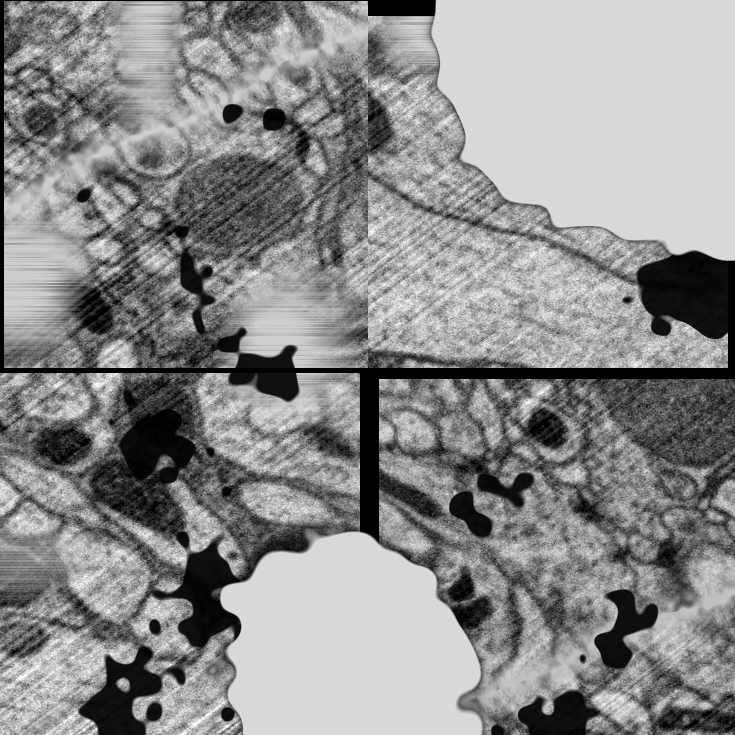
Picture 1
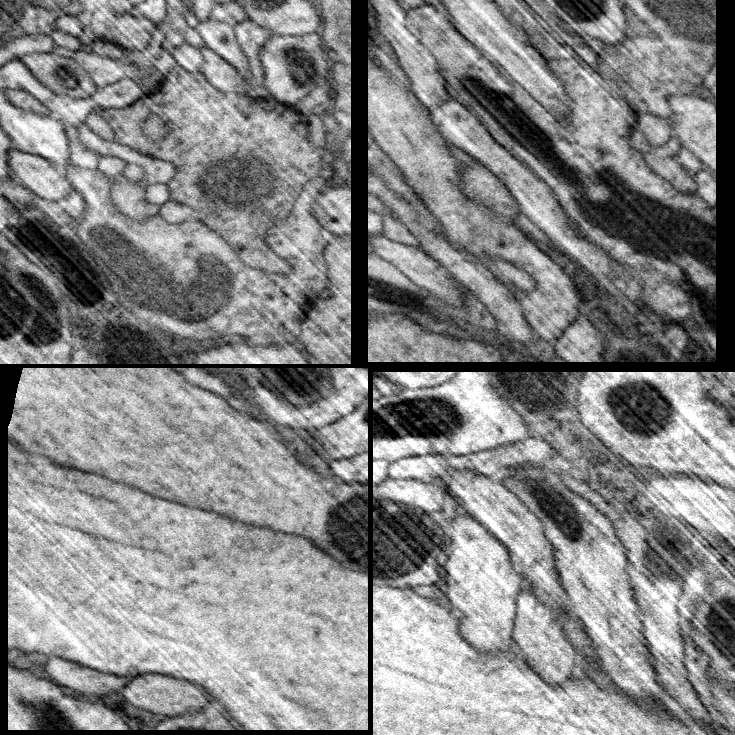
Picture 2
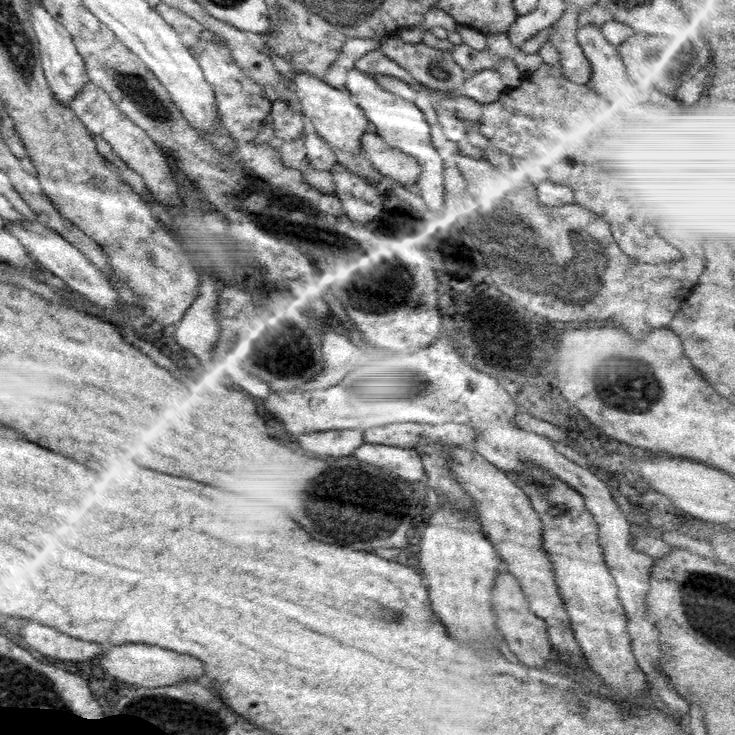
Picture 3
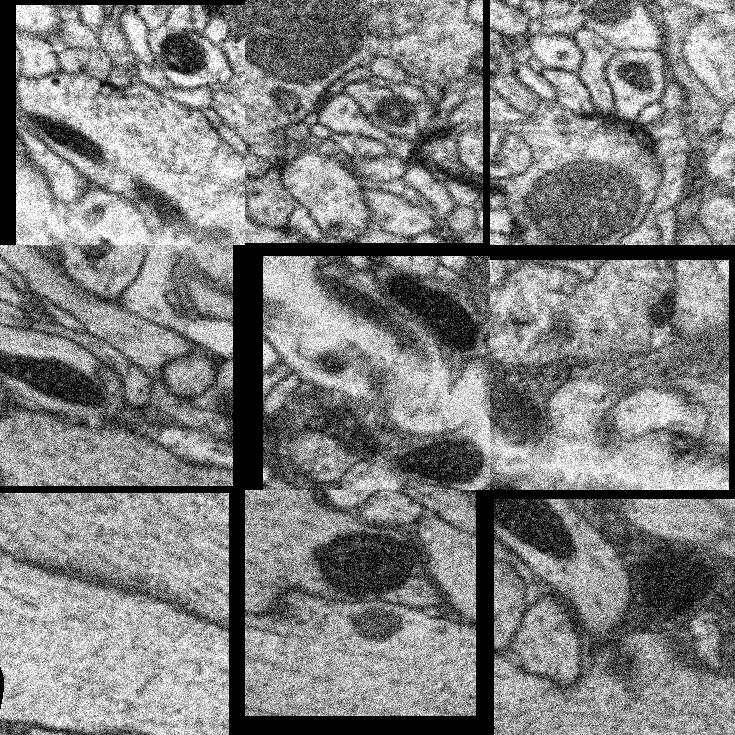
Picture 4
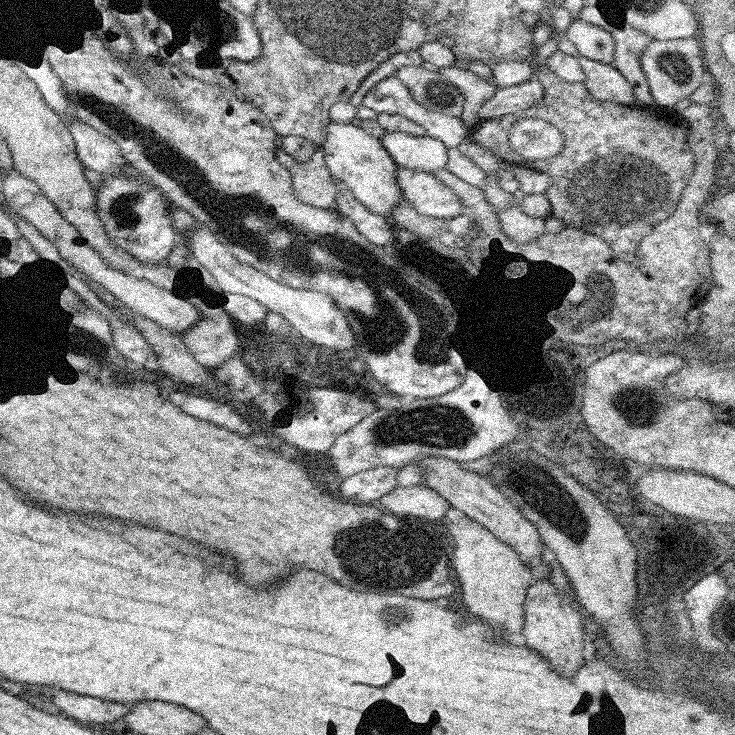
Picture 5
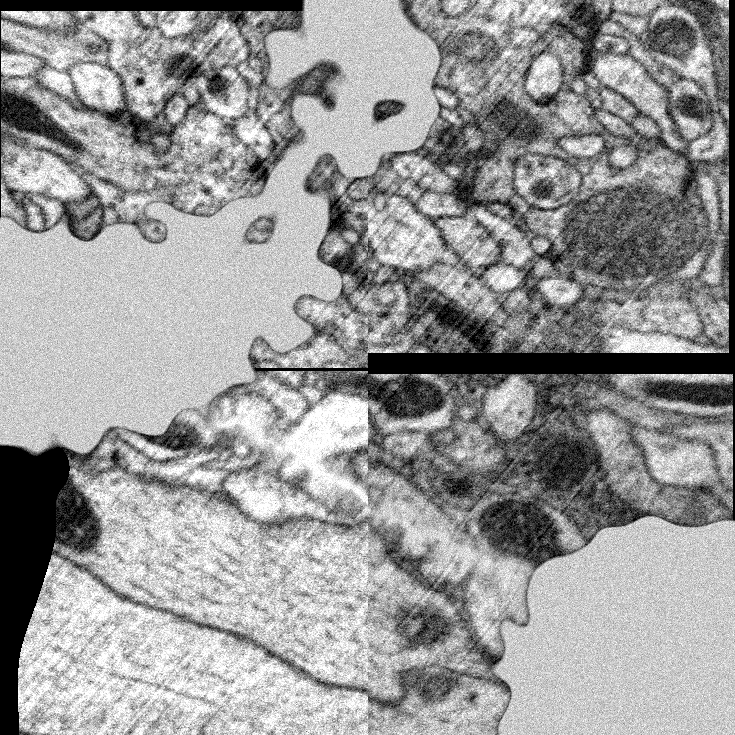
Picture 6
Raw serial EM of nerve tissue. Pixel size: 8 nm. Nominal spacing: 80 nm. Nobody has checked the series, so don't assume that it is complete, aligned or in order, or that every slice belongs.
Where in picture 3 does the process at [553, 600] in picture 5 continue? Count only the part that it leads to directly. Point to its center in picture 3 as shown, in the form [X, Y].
[527, 634]

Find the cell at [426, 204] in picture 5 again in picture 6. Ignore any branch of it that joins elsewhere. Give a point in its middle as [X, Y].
[477, 248]

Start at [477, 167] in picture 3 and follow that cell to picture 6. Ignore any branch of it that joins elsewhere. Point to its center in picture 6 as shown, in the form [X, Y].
[558, 290]

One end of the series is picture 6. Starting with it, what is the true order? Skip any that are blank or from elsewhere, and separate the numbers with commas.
6, 1, 4, 5, 2, 3

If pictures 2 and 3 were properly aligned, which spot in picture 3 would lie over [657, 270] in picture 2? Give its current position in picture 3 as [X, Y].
[284, 257]

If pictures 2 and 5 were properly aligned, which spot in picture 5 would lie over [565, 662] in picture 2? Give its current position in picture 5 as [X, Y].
[577, 664]

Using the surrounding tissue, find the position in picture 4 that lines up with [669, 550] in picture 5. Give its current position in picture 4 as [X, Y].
[663, 577]

